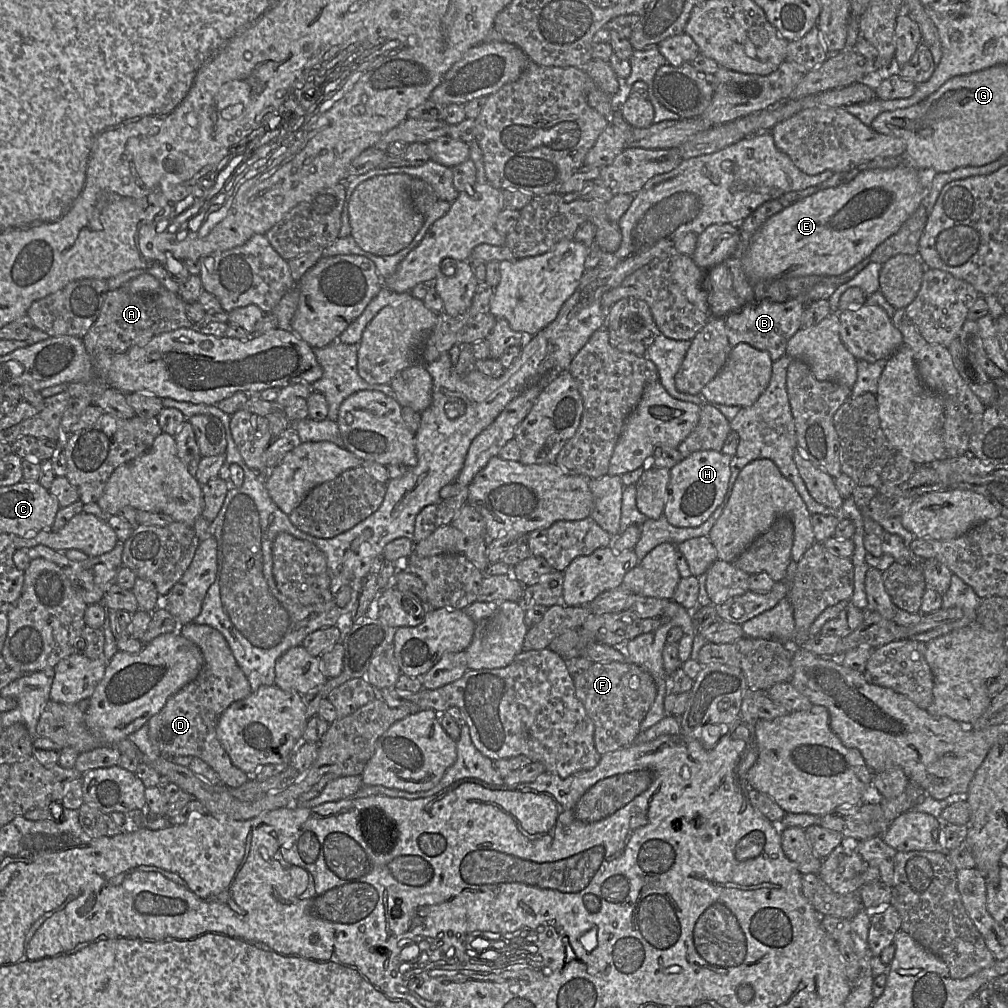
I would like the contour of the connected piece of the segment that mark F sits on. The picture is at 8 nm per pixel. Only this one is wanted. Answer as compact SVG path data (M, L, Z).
M629 662L593 663L573 679L575 695L594 723L594 746L602 756L635 743L657 687L651 675Z

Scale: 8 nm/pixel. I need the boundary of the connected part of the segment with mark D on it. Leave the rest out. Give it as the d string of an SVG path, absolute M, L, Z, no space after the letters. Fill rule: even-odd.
M194 623L179 627L178 632L200 648L204 664L198 676L169 697L164 707L149 719L149 738L162 755L199 757L219 774L222 784L228 788L240 787L252 775L232 763L217 738L217 724L230 704L252 693L250 683L221 632L211 626Z

